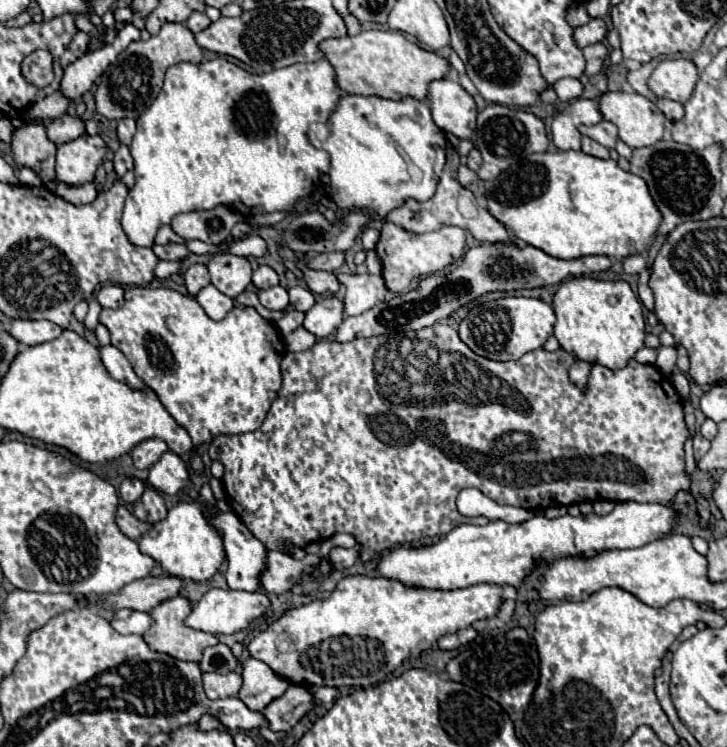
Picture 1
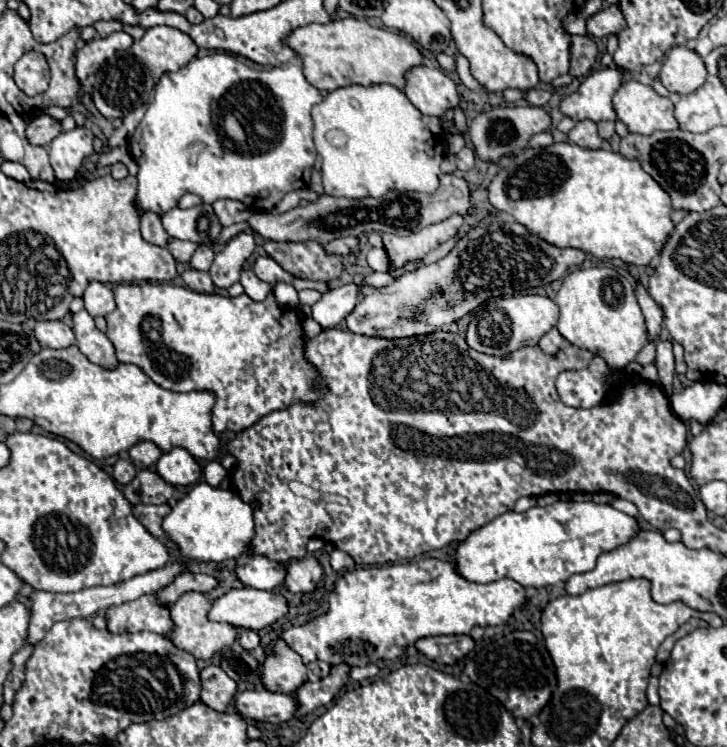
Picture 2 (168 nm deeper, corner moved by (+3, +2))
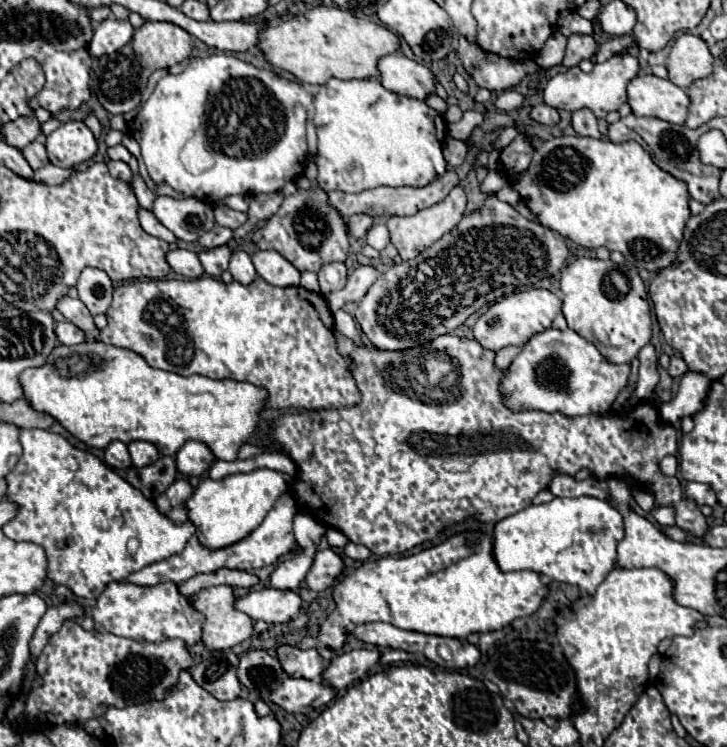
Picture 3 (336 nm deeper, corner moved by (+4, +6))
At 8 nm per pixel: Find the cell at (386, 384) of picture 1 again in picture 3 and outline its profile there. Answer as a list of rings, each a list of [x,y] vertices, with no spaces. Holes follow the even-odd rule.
[[[335,333],[337,337],[337,345],[339,351],[343,355],[351,355],[355,361],[355,369],[353,369],[353,377],[357,381],[359,391],[363,391],[363,401],[355,407],[345,407],[345,409],[323,409],[323,411],[311,411],[311,413],[301,413],[301,415],[283,415],[281,419],[275,421],[275,429],[273,429],[273,437],[275,437],[275,447],[281,447],[289,453],[289,457],[297,463],[299,467],[299,475],[297,481],[293,483],[295,495],[301,503],[303,509],[311,511],[321,523],[325,523],[327,527],[335,527],[339,529],[349,541],[365,545],[373,551],[373,555],[393,555],[393,553],[405,553],[409,549],[413,549],[415,545],[421,545],[425,541],[431,541],[443,527],[449,527],[451,523],[463,521],[469,515],[477,515],[481,521],[499,521],[503,517],[509,517],[511,513],[517,513],[519,509],[525,509],[531,505],[533,497],[549,487],[549,481],[553,477],[555,471],[559,473],[569,473],[575,475],[579,469],[587,467],[595,477],[631,477],[639,483],[643,483],[655,497],[655,505],[673,505],[675,513],[677,513],[677,525],[681,529],[685,529],[691,535],[705,535],[707,533],[707,523],[705,517],[699,509],[699,505],[691,499],[685,497],[681,483],[677,481],[677,477],[665,477],[659,471],[659,461],[665,455],[675,455],[677,453],[677,433],[671,425],[665,425],[655,407],[651,403],[639,403],[637,407],[629,409],[625,415],[617,415],[611,413],[607,417],[601,415],[585,415],[585,417],[563,417],[559,413],[543,413],[543,411],[525,411],[525,413],[513,413],[503,405],[503,397],[499,393],[499,379],[503,377],[503,371],[497,371],[493,367],[493,359],[495,353],[483,349],[477,341],[465,339],[465,337],[457,337],[457,335],[441,335],[435,341],[409,349],[409,351],[397,351],[397,353],[389,353],[389,351],[379,351],[379,349],[371,349],[371,347],[355,347],[355,343],[347,337],[343,337],[341,333]],[[447,463],[465,463],[467,469],[465,471],[451,471],[445,469]]]

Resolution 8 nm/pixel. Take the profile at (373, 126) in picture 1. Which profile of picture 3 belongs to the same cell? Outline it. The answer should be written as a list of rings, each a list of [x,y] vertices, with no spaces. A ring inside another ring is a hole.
[[[375,77],[369,79],[329,79],[321,85],[313,99],[315,115],[313,123],[317,127],[317,151],[319,151],[319,187],[325,191],[347,191],[359,193],[365,189],[375,189],[381,185],[389,187],[425,187],[437,177],[437,161],[443,157],[441,145],[447,135],[447,125],[441,113],[427,107],[425,101],[403,97],[387,91]]]

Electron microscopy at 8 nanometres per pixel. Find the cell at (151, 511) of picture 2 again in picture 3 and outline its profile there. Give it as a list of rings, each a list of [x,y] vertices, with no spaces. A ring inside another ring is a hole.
[[[177,479],[173,485],[169,485],[169,489],[165,493],[161,493],[155,503],[159,507],[161,513],[165,513],[167,517],[171,517],[175,523],[183,523],[187,521],[187,507],[185,501],[191,497],[193,487],[187,479]]]

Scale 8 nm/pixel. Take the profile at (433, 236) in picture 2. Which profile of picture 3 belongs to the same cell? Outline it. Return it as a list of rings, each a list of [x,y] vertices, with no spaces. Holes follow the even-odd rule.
[[[455,187],[455,189],[451,189],[451,193],[443,201],[439,201],[439,205],[431,205],[427,209],[421,209],[419,213],[411,215],[411,217],[389,217],[387,229],[391,235],[391,243],[399,251],[401,259],[417,257],[425,247],[429,247],[431,243],[441,239],[445,233],[449,233],[461,221],[463,213],[465,213],[465,203],[467,203],[467,199],[465,199],[463,189]]]

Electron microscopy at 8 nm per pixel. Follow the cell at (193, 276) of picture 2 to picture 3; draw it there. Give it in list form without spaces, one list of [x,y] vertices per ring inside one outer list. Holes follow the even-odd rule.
[[[171,249],[167,255],[165,255],[169,267],[177,273],[177,275],[183,275],[183,277],[189,277],[189,279],[195,279],[195,277],[201,277],[205,271],[199,263],[199,257],[197,253],[193,251],[187,251],[187,249]]]

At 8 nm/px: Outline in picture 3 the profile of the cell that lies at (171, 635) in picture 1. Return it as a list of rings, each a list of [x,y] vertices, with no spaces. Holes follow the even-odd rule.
[[[231,585],[203,589],[195,595],[195,609],[207,619],[203,625],[203,643],[207,649],[231,649],[253,635],[253,619],[233,607],[235,595]]]

